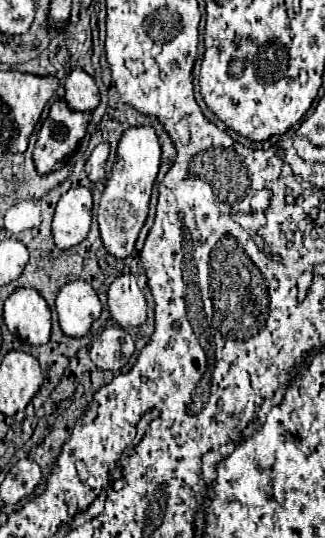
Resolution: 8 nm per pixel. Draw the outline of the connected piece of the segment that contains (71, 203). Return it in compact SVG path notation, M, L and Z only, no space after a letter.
M71 188L57 202L53 216L53 240L61 250L77 246L91 226L91 192L87 188Z

